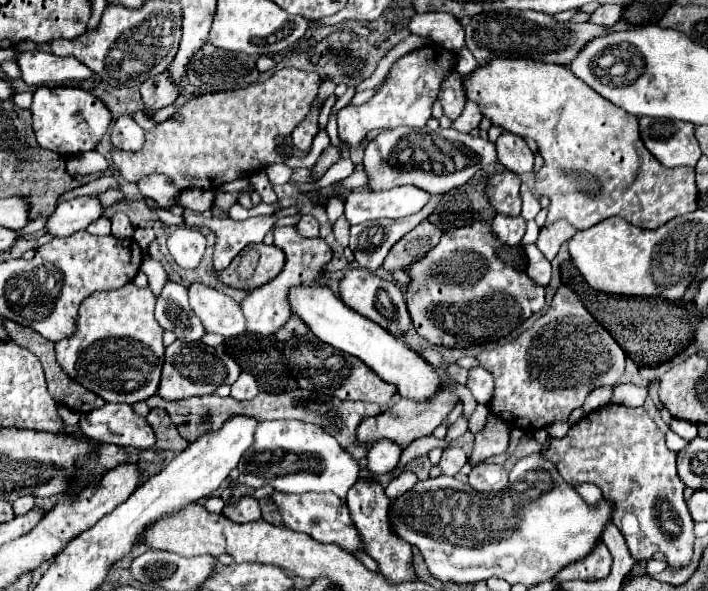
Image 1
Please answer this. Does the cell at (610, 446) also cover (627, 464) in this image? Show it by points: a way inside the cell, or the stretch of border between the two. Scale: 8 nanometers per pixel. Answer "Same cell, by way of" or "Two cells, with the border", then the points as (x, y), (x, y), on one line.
Same cell, by way of (625, 464)

